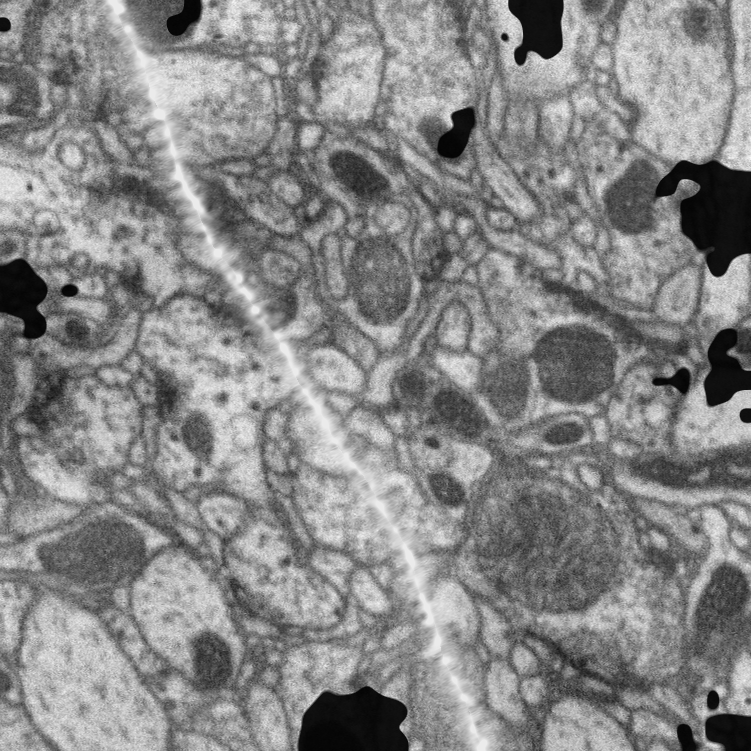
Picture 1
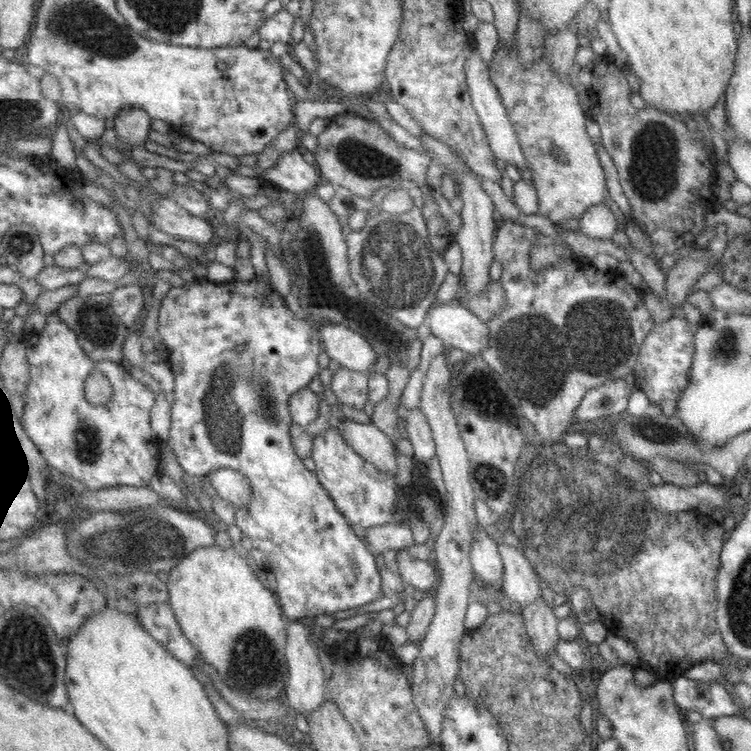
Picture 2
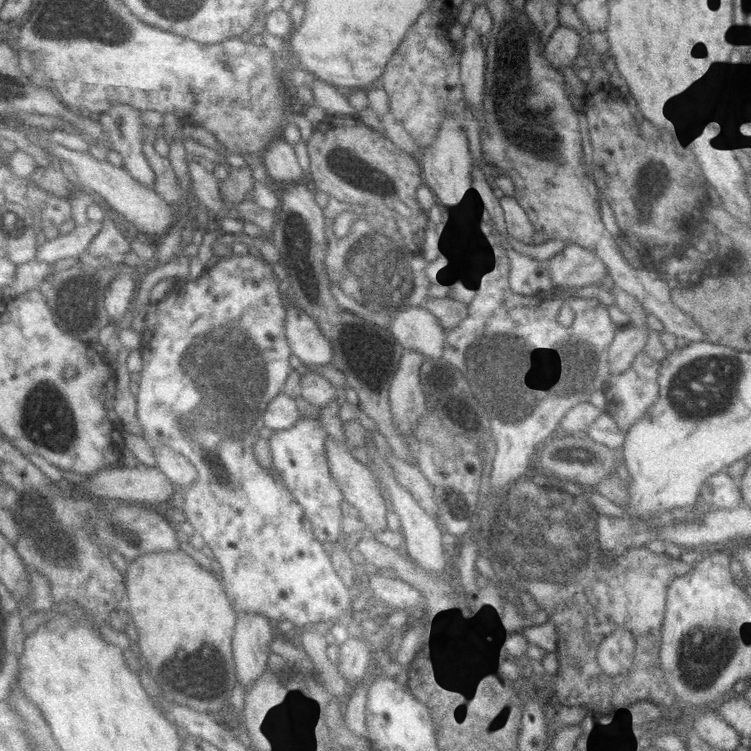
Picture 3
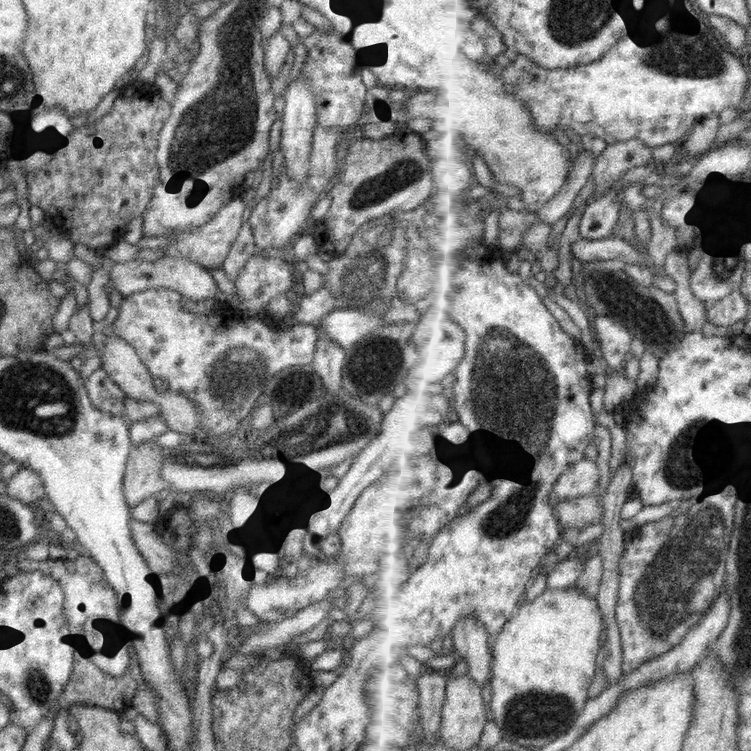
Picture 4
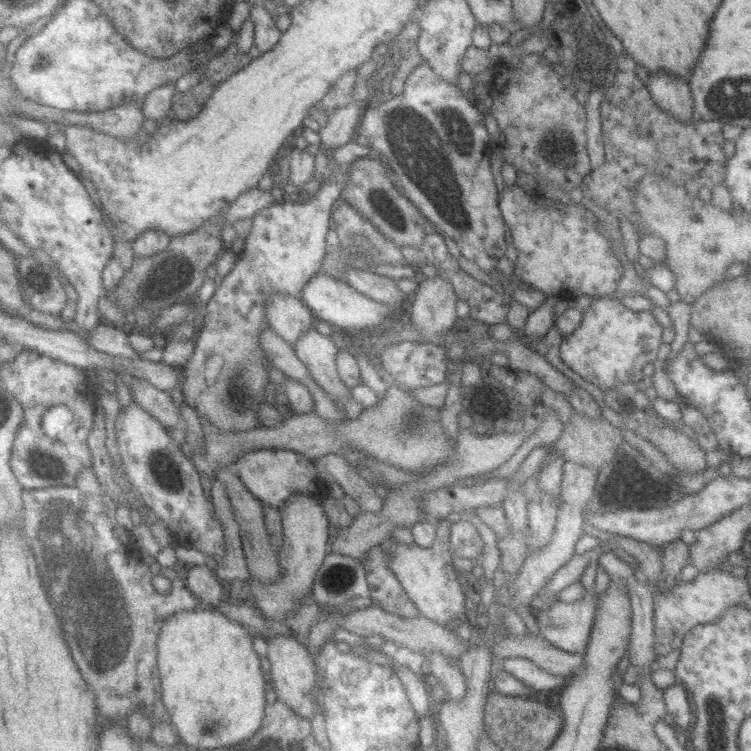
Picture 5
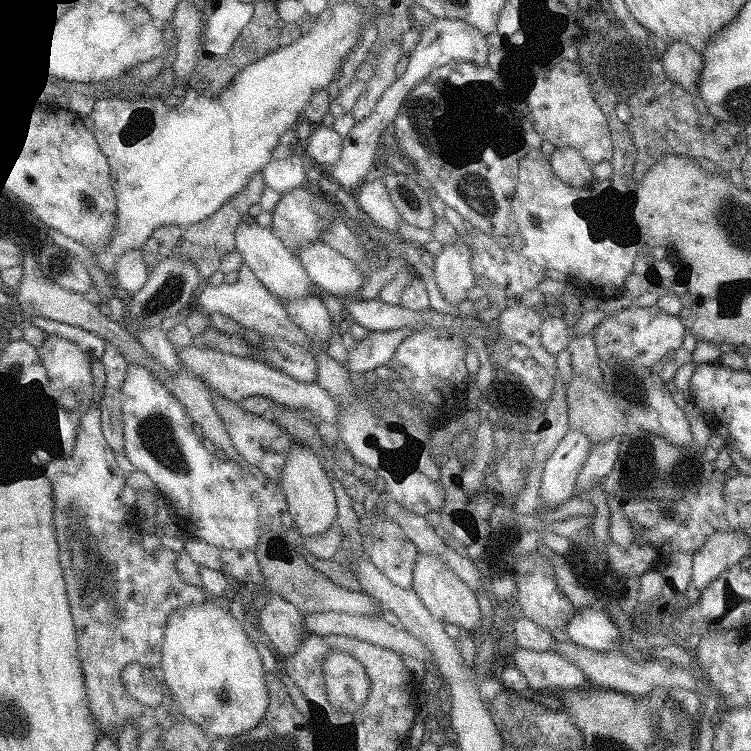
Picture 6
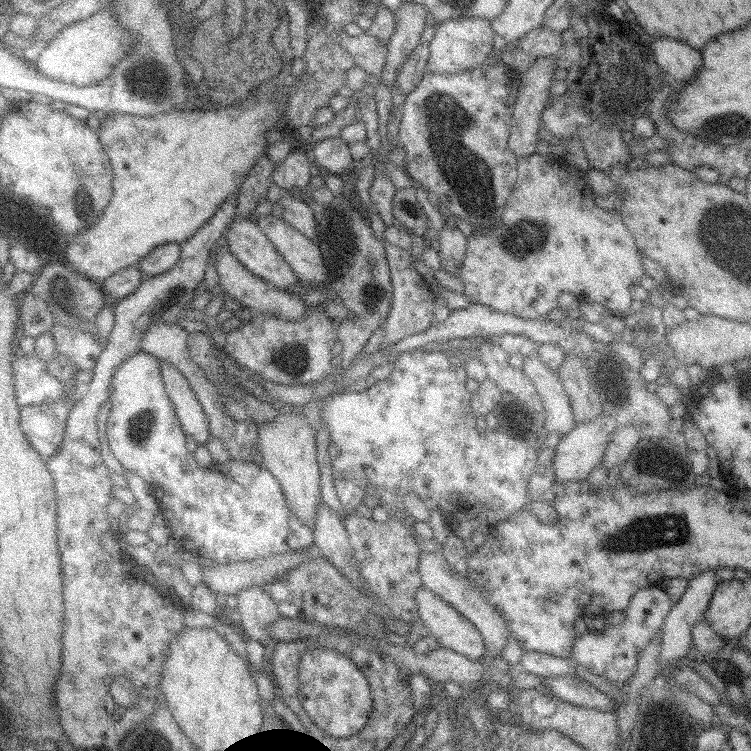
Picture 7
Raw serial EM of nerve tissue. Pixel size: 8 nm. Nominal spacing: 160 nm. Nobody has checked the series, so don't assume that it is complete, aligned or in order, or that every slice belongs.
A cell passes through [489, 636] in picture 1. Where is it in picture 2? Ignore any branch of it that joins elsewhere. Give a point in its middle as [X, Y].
[520, 584]

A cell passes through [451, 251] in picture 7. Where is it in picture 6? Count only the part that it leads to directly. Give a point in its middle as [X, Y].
[453, 270]

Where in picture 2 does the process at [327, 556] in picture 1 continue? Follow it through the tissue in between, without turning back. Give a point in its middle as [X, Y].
[393, 537]

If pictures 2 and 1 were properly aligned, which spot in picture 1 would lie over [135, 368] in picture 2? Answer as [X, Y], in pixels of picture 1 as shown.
[117, 382]

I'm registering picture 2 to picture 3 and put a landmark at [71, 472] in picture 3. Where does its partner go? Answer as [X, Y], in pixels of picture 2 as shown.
[112, 490]

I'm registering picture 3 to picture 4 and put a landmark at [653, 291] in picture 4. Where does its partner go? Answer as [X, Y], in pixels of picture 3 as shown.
[90, 260]

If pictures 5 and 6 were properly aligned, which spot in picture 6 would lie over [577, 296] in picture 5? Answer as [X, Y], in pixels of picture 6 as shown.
[592, 289]

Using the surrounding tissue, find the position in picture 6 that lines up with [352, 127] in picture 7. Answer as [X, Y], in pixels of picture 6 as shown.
[350, 116]

